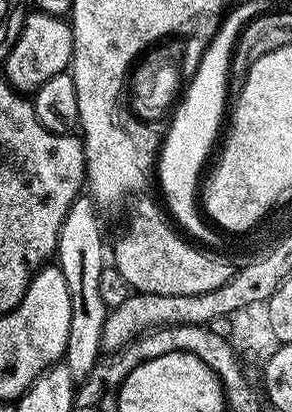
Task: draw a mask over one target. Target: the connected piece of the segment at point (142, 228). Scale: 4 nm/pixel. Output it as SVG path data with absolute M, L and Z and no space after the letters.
M147 198L136 199L130 205L132 208L127 216L127 229L124 230L123 237L113 244L114 267L117 272L119 268L124 282L132 284L136 293L194 296L217 290L235 277L236 265L214 256L216 253L206 247L196 246L190 239L182 240L171 229L172 221L168 213L162 207L159 209L153 201L143 199Z

